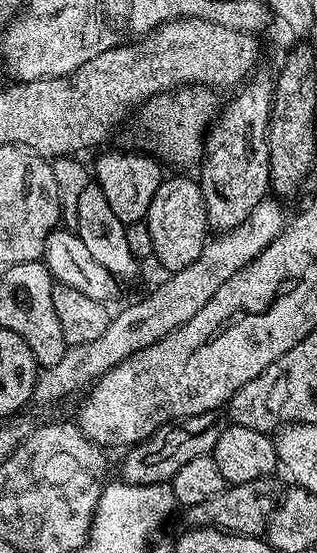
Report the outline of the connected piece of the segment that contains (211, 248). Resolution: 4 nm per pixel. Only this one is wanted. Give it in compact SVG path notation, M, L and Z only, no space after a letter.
M267 196L253 209L251 216L243 220L243 224L210 237L203 252L199 252L199 260L195 260L195 264L187 264L187 268L172 271L150 292L149 298L131 303L118 314L116 311L110 317L103 336L87 340L87 344L69 346L63 352L59 364L46 366L38 373L32 401L41 406L49 406L76 390L84 391L108 370L115 368L115 364L155 344L155 340L163 340L163 336L167 336L167 332L175 332L179 324L187 324L187 320L191 320L195 312L200 312L203 304L207 304L207 300L211 300L211 296L215 296L215 292L219 292L219 288L223 288L223 284L227 284L227 280L231 280L239 268L251 264L251 260L255 260L263 248L267 248L283 233L287 217L284 208L276 201L280 202L276 197Z

